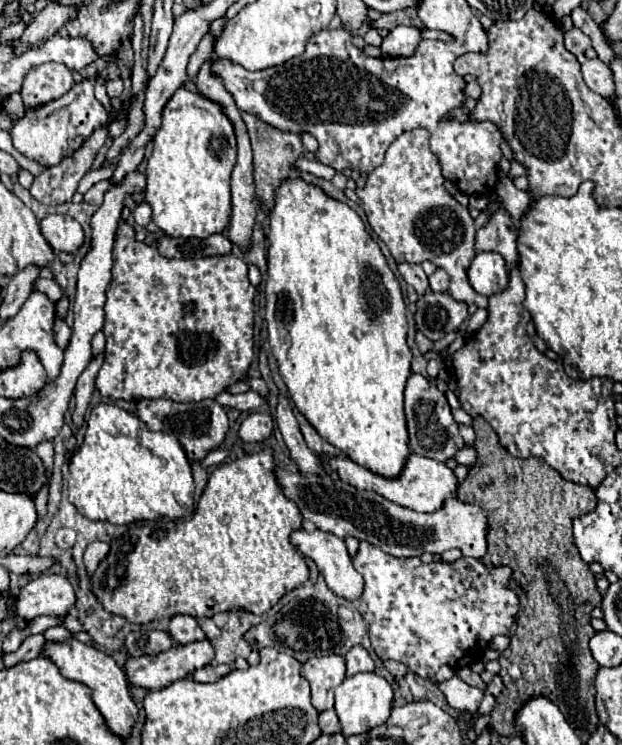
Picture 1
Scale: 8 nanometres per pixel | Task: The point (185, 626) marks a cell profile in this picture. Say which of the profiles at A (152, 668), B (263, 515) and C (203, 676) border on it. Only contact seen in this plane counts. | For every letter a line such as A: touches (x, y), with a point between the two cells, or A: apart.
A: touches (190, 642)
B: touches (185, 614)
C: apart

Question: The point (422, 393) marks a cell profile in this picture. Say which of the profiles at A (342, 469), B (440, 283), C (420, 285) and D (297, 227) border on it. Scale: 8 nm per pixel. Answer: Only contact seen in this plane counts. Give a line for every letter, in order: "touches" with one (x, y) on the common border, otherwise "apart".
A: touches (427, 456)
B: apart
C: apart
D: touches (404, 414)

